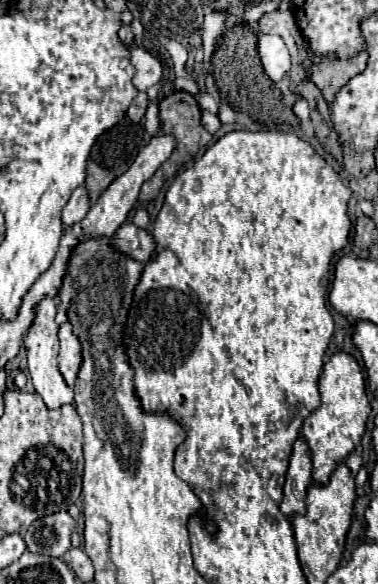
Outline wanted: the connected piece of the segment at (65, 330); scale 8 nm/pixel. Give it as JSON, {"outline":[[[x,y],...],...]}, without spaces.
{"outline":[[[65,322],[65,324],[59,326],[59,342],[61,342],[59,370],[61,370],[63,378],[65,378],[65,382],[69,386],[73,386],[83,356],[81,356],[81,342],[73,334],[73,328],[71,328],[69,322]]]}

